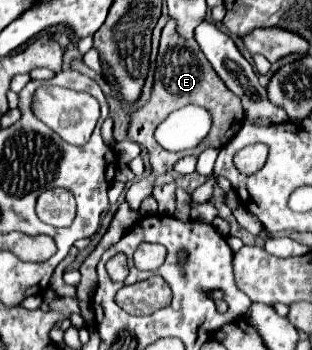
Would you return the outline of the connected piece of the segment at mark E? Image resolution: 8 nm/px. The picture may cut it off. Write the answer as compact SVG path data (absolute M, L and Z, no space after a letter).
M169 20L161 32L161 46L159 46L159 54L157 54L157 70L155 70L155 86L153 86L153 96L151 100L133 114L131 118L131 126L129 126L129 138L141 146L147 148L149 156L151 156L151 174L137 180L125 194L125 200L131 202L131 206L135 210L139 210L141 202L151 196L153 190L153 182L159 174L163 174L165 170L171 170L173 164L179 158L169 158L169 154L165 154L165 150L157 144L155 140L155 128L173 112L183 108L185 104L199 104L205 106L211 114L213 114L213 132L207 134L207 138L191 152L197 156L199 150L203 148L223 148L243 126L245 114L239 102L239 96L231 94L231 90L227 90L227 86L223 84L223 80L217 78L215 70L211 68L211 64L207 62L207 58L203 58L203 52L199 48L199 44L195 40L185 40L183 36L177 34L175 30L175 22Z

